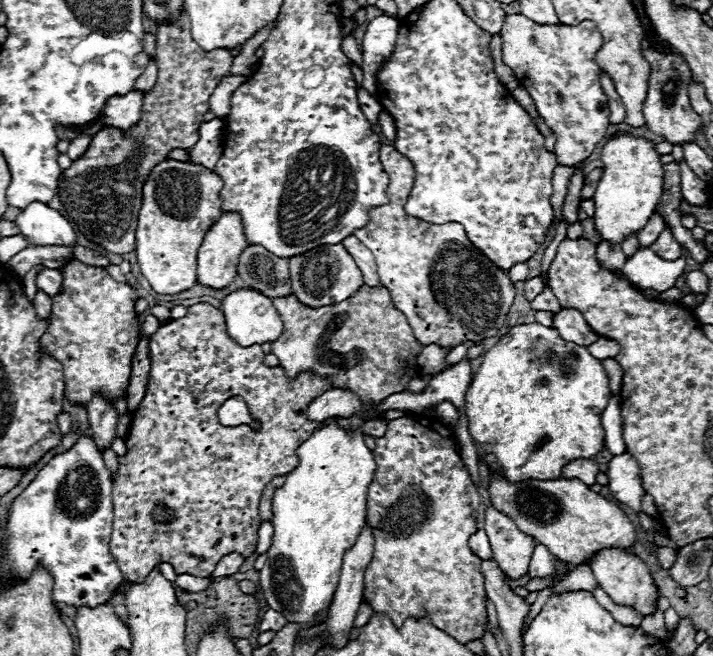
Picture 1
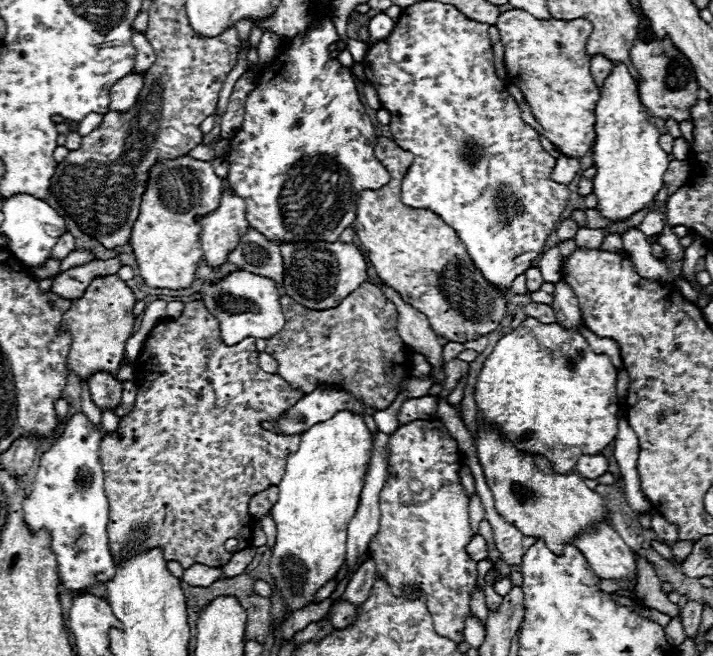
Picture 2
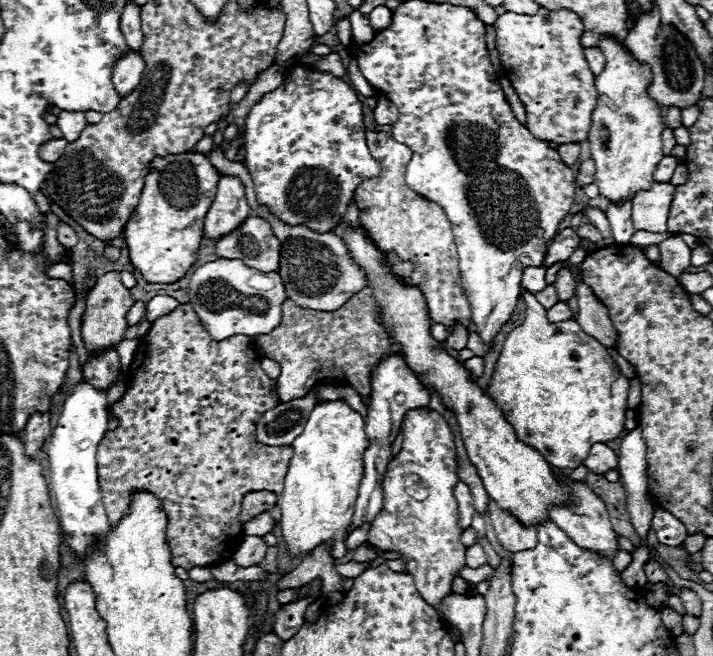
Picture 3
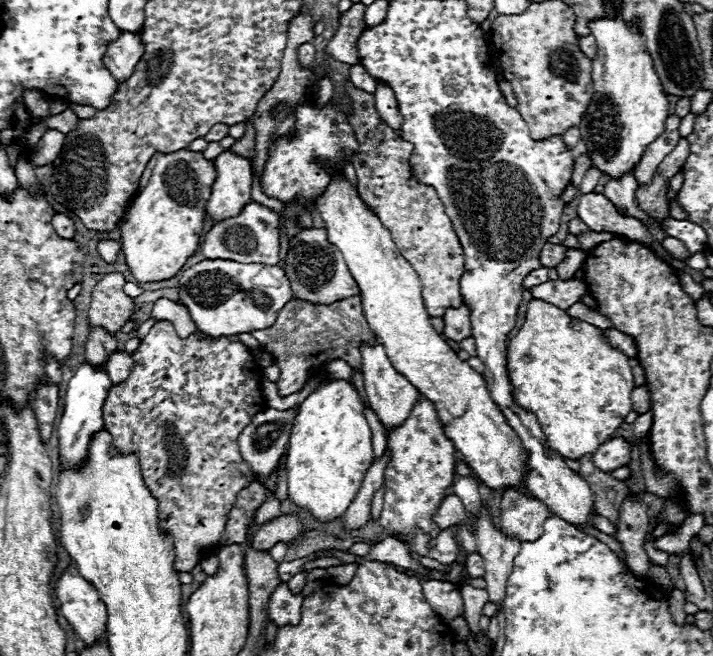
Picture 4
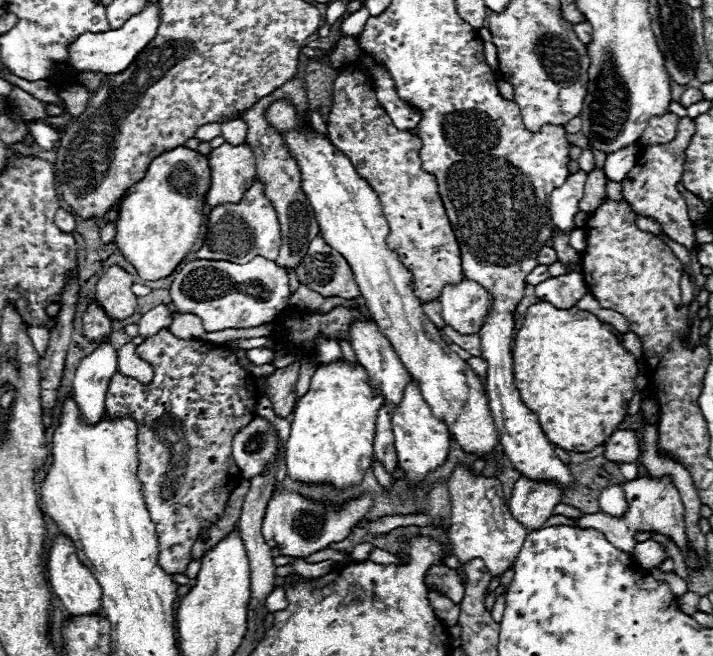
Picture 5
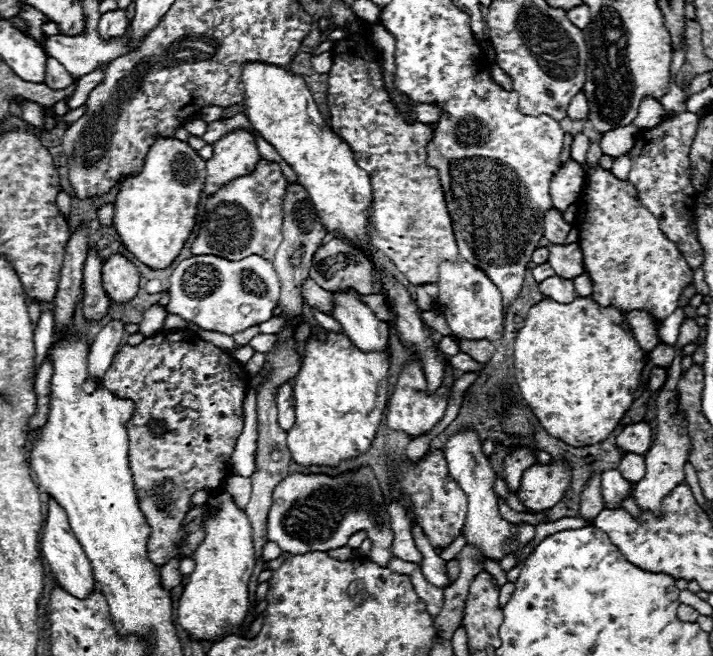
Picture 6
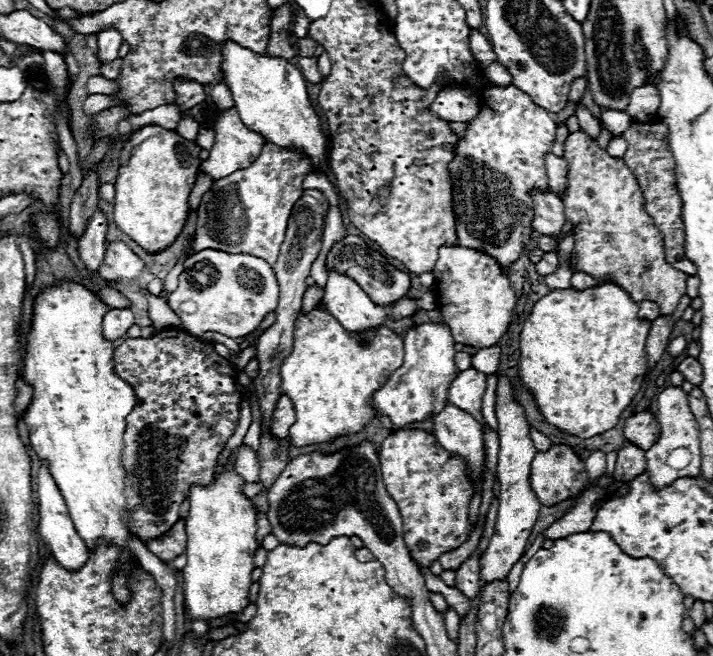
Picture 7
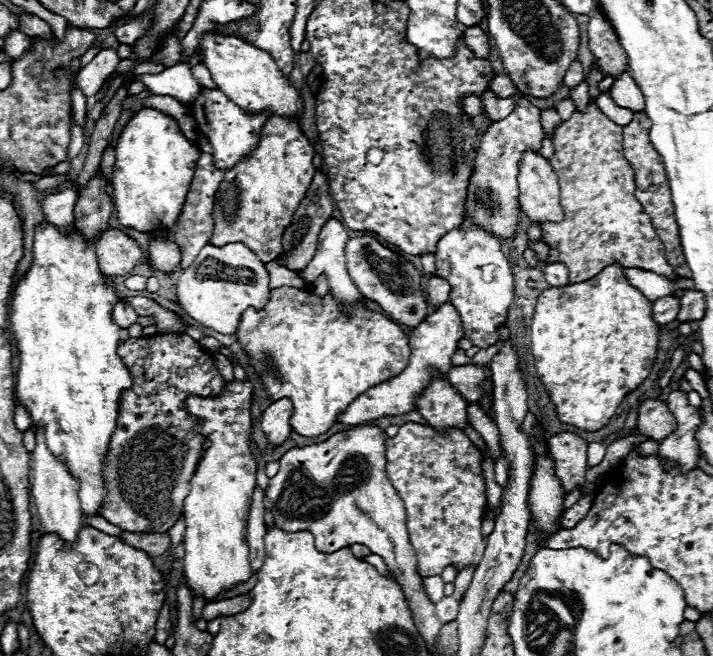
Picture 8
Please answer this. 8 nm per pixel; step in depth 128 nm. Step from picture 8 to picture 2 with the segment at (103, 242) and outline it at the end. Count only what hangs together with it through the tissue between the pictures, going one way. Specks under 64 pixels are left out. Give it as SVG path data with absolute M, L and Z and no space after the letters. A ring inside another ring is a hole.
M118 274L96 278L84 292L80 300L72 300L70 310L64 314L64 326L72 334L72 348L68 354L68 368L80 378L88 378L94 372L110 372L116 374L122 358L126 340L132 336L134 326L134 294L118 278Z

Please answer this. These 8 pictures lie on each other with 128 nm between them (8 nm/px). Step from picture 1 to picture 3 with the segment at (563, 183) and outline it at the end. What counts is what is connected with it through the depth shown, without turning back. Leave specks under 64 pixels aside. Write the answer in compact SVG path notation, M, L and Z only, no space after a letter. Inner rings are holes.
M574 142L574 144L560 144L558 152L560 152L562 162L566 162L568 166L574 166L574 162L578 160L578 154L580 154L580 144L578 142Z

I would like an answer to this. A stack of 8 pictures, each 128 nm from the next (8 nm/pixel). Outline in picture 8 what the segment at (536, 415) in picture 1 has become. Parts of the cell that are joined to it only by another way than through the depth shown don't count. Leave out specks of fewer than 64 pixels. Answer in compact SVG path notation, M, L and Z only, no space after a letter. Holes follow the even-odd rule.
M610 264L586 282L544 290L536 302L530 326L530 348L536 372L546 384L560 422L582 430L598 430L606 426L624 396L646 380L656 362L660 326L652 318L652 302L628 282L622 270L620 264Z

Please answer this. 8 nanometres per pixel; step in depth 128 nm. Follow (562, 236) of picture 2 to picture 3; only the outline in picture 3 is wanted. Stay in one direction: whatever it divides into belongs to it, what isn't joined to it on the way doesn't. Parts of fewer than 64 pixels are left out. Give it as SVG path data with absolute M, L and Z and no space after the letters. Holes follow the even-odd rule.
M572 228L562 230L560 234L556 234L556 238L552 240L548 252L546 252L546 260L544 260L544 268L556 264L556 262L564 262L572 256L572 252L578 248L580 238L576 236L576 232Z

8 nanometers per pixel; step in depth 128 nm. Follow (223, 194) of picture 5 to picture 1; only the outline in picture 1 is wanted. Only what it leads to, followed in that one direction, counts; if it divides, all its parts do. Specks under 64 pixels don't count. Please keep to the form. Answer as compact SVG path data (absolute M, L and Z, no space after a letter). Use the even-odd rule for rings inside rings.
M222 212L222 216L212 224L212 228L206 232L200 248L198 248L198 282L202 286L210 288L224 288L232 282L236 276L236 266L238 266L238 256L240 252L248 246L246 236L244 236L244 224L240 214L236 212Z

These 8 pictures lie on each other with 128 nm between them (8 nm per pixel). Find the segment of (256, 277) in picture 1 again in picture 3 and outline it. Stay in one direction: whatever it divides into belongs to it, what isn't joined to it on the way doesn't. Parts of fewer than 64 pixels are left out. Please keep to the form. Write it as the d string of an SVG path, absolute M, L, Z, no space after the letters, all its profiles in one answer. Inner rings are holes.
M248 216L240 228L216 240L214 252L218 258L238 258L250 268L272 272L278 270L280 240L274 236L268 220L260 216Z

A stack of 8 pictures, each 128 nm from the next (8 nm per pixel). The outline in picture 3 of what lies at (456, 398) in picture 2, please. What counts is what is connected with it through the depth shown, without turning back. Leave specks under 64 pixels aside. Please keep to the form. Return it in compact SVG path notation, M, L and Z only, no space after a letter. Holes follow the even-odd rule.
M472 356L470 360L466 360L466 362L464 362L464 366L472 372L472 376L474 376L474 378L482 376L482 372L484 372L484 360L482 360L480 356Z

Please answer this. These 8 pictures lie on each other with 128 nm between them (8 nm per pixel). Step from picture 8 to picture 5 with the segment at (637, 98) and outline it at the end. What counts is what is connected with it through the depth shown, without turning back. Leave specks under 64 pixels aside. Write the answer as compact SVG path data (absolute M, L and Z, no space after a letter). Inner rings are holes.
M664 114L664 116L652 116L652 120L648 120L648 128L644 128L640 144L650 146L650 144L664 144L674 140L676 136L676 124L678 124L678 116L676 114Z

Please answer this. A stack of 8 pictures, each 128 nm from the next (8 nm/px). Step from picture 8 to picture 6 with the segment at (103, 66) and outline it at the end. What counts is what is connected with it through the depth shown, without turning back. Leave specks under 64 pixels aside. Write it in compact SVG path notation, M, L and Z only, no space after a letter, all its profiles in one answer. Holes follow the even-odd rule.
M112 10L112 12L106 12L100 16L96 30L102 40L112 40L112 38L120 38L126 32L126 26L128 26L126 12Z

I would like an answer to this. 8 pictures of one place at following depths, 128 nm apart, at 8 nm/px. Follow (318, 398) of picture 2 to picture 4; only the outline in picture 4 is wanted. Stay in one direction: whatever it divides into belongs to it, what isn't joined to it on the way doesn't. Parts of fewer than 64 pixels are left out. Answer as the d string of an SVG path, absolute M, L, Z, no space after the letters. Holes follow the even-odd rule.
M268 408L264 412L256 414L252 418L252 422L244 428L244 432L240 432L240 436L236 440L238 442L238 450L242 454L242 460L246 460L256 474L270 476L274 472L280 456L284 454L284 450L288 446L294 420L296 420L296 412L292 408L290 410L274 410L274 408Z

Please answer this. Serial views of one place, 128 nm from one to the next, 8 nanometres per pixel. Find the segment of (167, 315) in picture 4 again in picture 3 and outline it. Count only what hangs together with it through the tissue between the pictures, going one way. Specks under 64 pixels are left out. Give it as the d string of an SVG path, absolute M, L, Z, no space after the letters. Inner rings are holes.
M154 296L148 304L146 304L146 314L144 314L144 320L148 322L154 322L166 314L170 314L180 302L172 296Z

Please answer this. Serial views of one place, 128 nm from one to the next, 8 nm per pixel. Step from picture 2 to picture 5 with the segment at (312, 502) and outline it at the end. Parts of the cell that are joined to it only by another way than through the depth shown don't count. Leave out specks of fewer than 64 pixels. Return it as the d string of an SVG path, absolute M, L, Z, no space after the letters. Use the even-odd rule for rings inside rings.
M340 358L330 364L320 364L312 376L308 392L296 402L296 408L292 414L290 436L284 444L288 476L298 482L314 482L314 484L328 482L338 490L352 484L360 484L364 470L374 460L374 452L372 452L374 430L376 430L378 410L382 406L384 406L384 396L374 394L368 372L360 362L350 364L344 358Z

